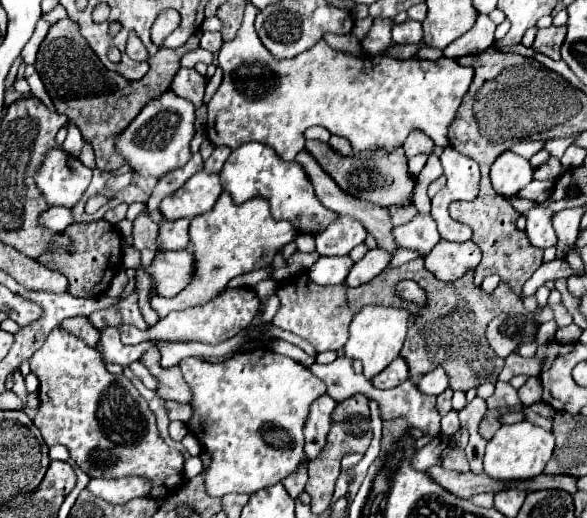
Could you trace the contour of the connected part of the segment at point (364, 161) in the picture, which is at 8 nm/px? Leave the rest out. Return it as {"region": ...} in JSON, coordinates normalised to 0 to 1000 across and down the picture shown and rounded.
{"region":[[[523,270],[520,290],[543,313],[543,320],[574,351],[574,359],[601,378],[612,378],[618,386],[639,390],[646,398],[666,402],[670,394],[697,394],[704,378],[707,347],[693,336],[693,305],[687,297],[687,286],[676,286],[670,297],[649,297],[646,293],[622,293],[608,305],[588,305],[564,290],[557,278],[540,270]]]}

